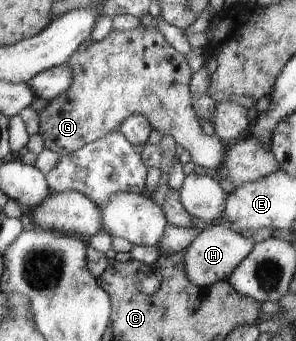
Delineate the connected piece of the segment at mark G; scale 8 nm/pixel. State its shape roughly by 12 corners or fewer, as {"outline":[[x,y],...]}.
{"outline":[[157,27],[89,37],[38,111],[60,156],[132,115],[191,161],[227,145],[191,109],[191,69]]}

